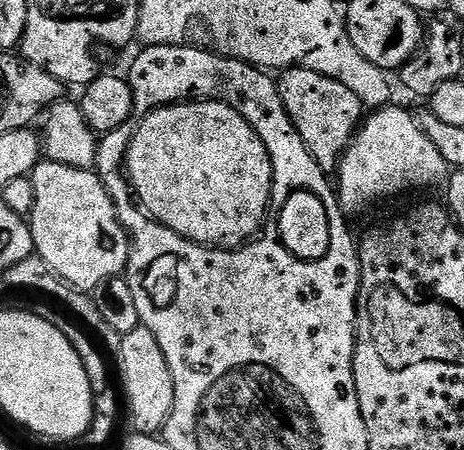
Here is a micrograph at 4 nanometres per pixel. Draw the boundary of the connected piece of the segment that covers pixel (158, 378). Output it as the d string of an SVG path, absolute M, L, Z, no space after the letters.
M136 328L121 338L121 344L115 349L117 356L117 372L121 375L123 400L129 403L129 412L133 415L133 428L138 432L157 434L164 429L167 418L175 402L175 386L171 378L171 370L167 366L167 358L163 358L163 350L159 350L159 342L155 342L155 334L146 328Z

